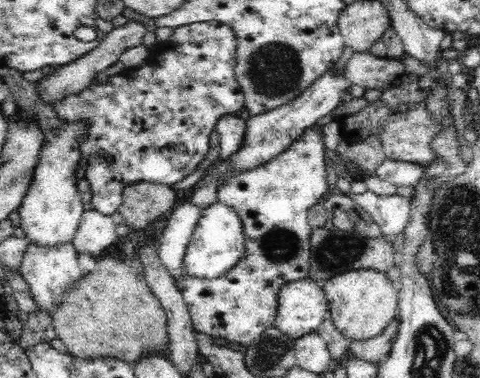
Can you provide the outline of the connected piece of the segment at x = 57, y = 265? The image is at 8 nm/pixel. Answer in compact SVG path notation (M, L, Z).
M29 241L19 273L30 286L32 298L37 307L49 315L60 308L63 290L67 290L73 282L77 282L83 276L78 263L78 252L72 242L63 242L57 246L37 246Z

